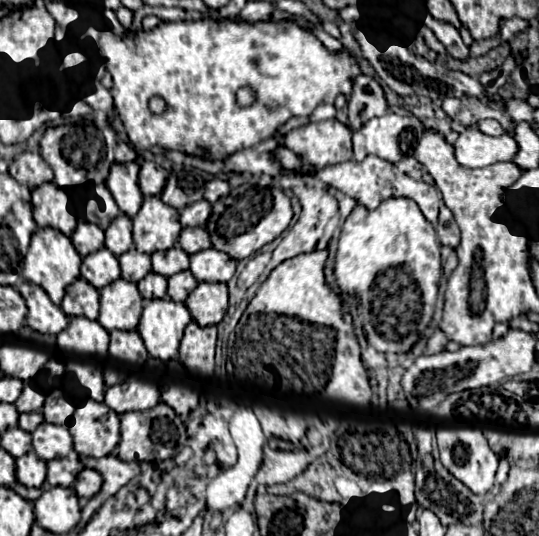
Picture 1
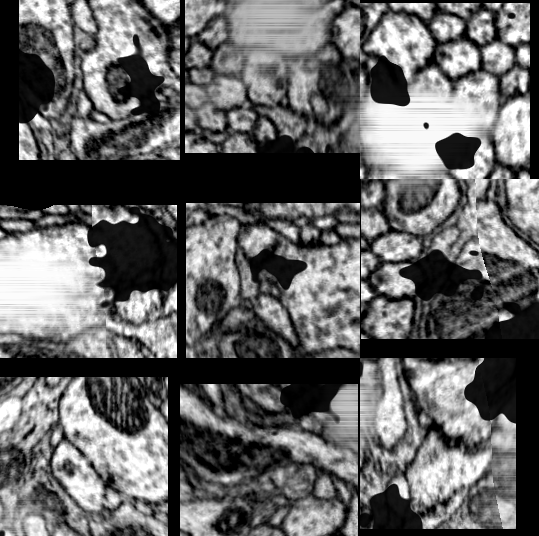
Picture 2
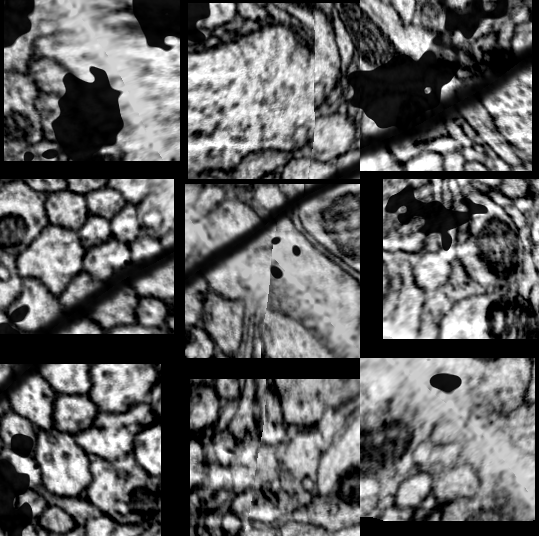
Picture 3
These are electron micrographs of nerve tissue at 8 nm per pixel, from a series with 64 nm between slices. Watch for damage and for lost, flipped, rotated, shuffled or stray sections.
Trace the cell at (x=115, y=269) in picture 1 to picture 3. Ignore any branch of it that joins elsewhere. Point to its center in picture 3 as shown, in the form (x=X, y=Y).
(x=102, y=260)

